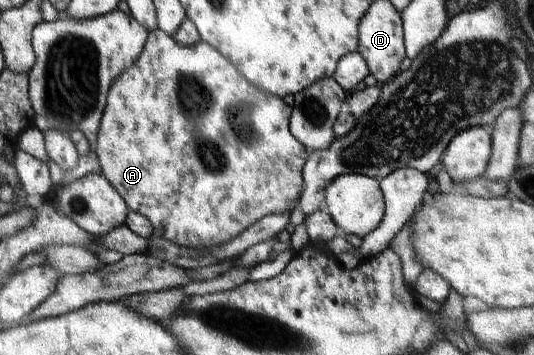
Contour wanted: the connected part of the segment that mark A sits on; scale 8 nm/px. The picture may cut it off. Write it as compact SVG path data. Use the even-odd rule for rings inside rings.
M157 27L155 30L149 31L144 49L137 57L137 60L128 69L125 69L110 86L107 104L101 117L95 151L99 159L99 165L102 168L102 176L120 194L120 197L126 202L130 210L141 213L148 218L148 221L152 224L154 235L187 248L209 248L210 246L226 243L233 237L239 236L240 233L248 229L253 223L260 221L264 216L292 212L294 207L297 207L297 201L303 188L302 170L308 155L306 154L305 145L302 145L290 133L289 119L292 115L292 110L293 107L288 106L283 98L252 85L236 69L236 66L232 65L231 61L228 61L228 58L225 58L208 43L200 41L196 45L183 46L173 36L169 36ZM242 103L246 103L250 111L258 112L258 117L262 119L262 123L272 121L274 129L272 131L262 131L262 127L260 127L258 135L254 135L256 139L242 141L234 133L232 123L228 119L230 109L238 107Z

